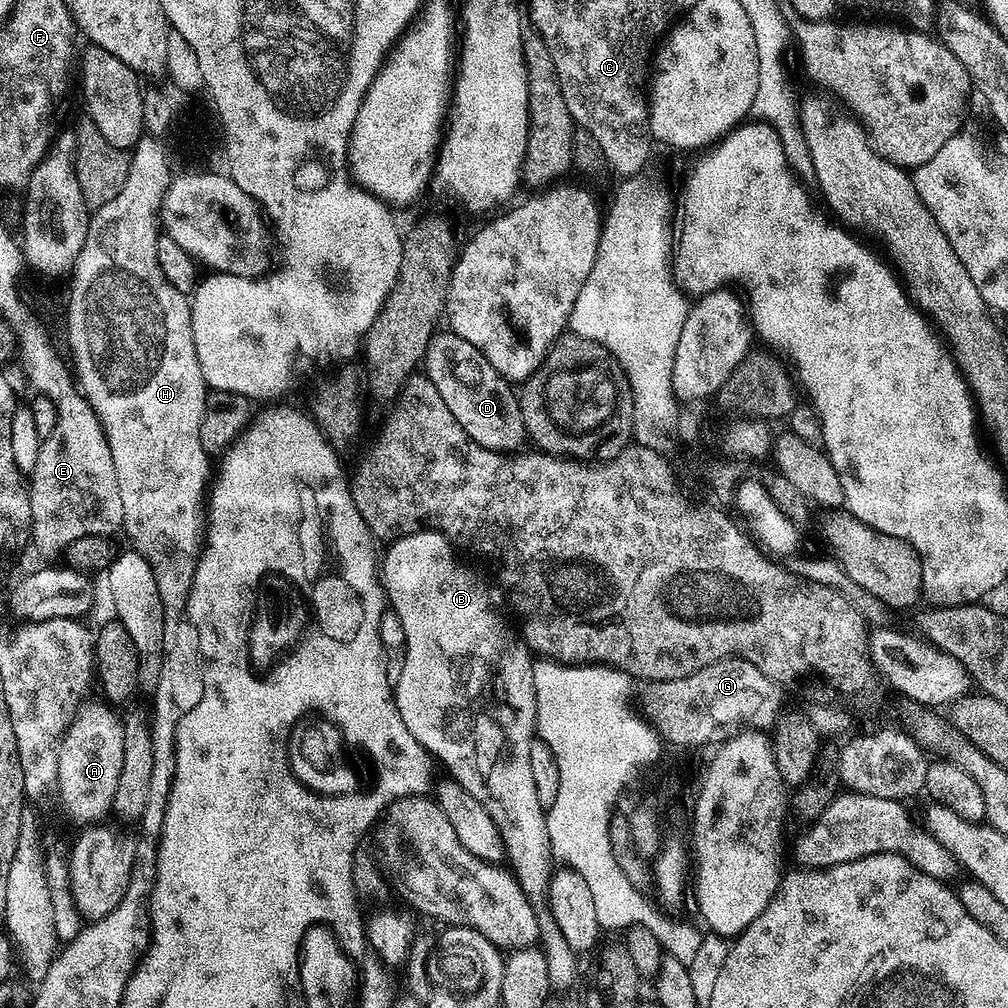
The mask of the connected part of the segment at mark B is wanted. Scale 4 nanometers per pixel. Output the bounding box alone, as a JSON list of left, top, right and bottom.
[382,530,554,898]

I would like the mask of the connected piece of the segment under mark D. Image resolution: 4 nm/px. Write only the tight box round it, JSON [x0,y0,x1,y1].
[422,331,526,454]

